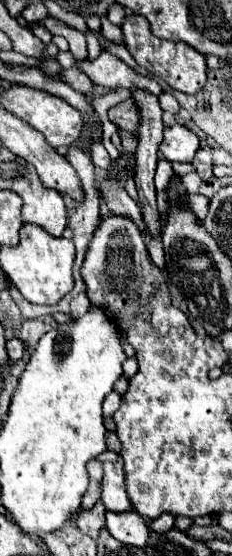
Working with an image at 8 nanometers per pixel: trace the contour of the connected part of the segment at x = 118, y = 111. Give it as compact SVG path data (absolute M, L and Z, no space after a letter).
M125 99L109 109L109 121L113 121L119 129L137 133L139 129L139 107L135 107L135 99Z

